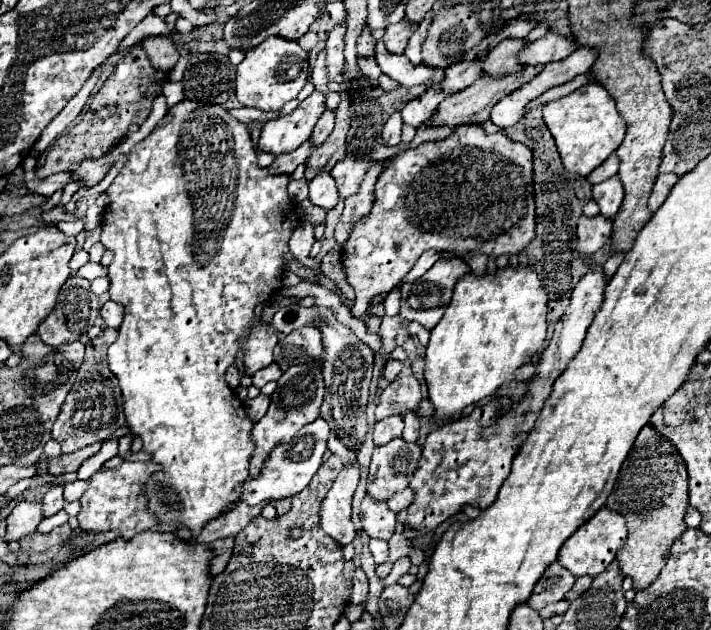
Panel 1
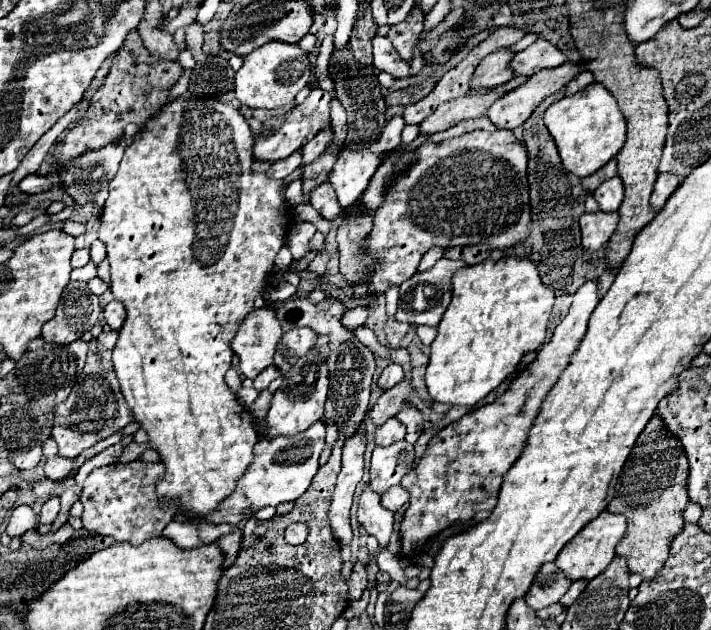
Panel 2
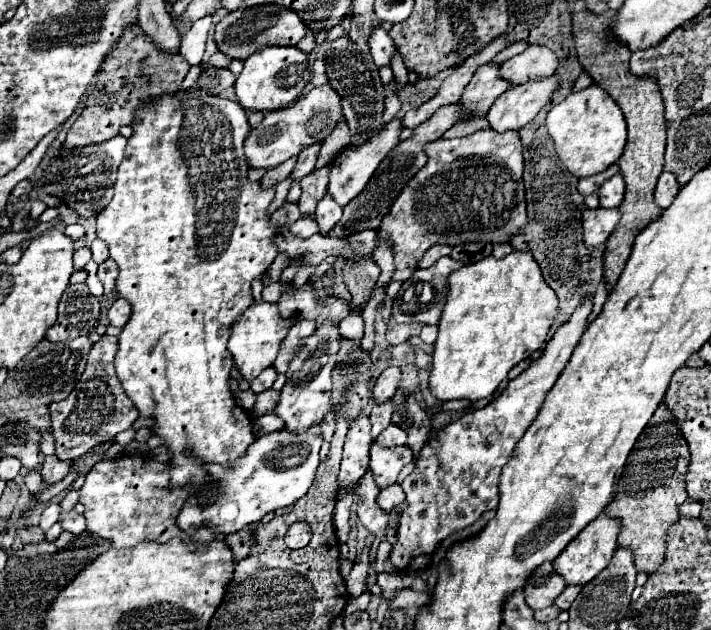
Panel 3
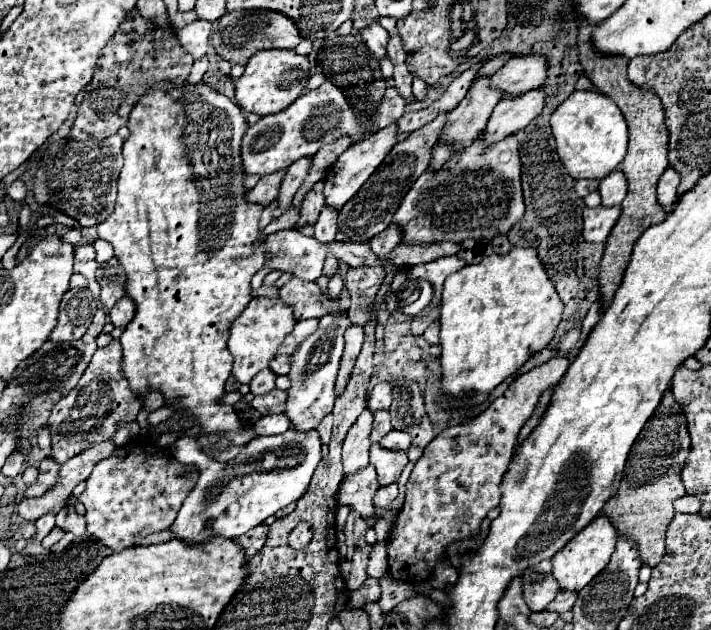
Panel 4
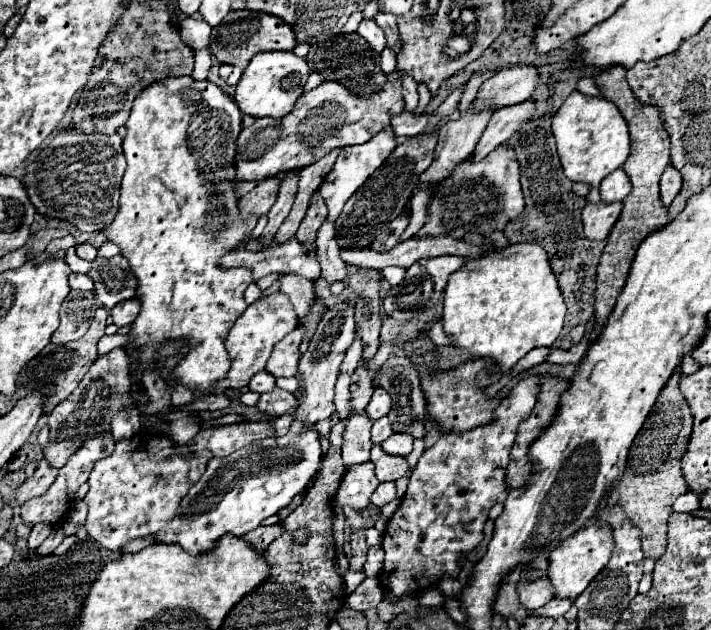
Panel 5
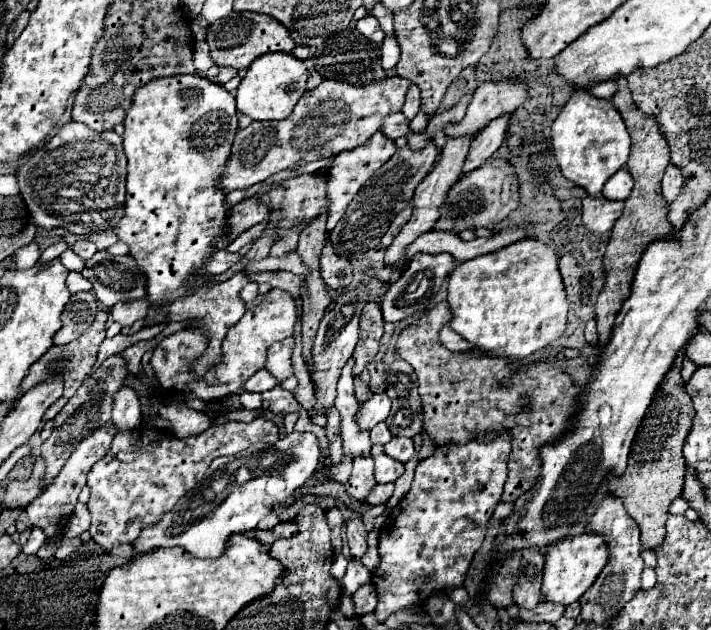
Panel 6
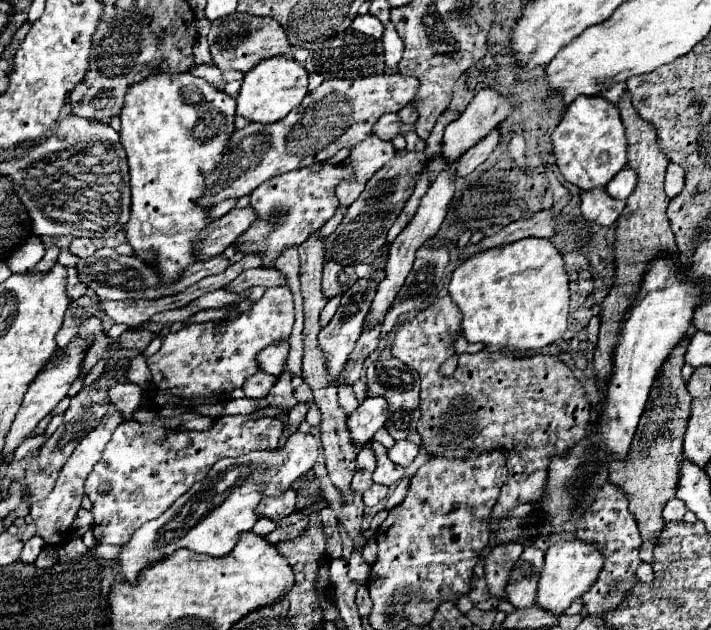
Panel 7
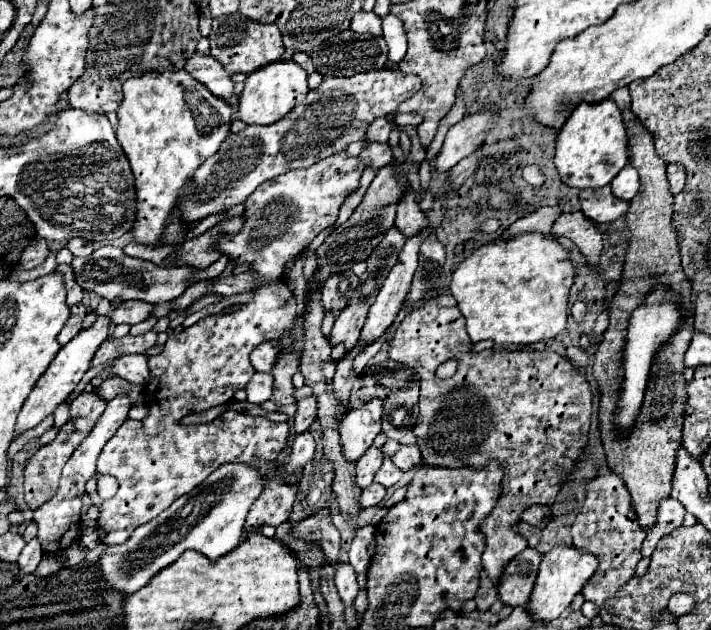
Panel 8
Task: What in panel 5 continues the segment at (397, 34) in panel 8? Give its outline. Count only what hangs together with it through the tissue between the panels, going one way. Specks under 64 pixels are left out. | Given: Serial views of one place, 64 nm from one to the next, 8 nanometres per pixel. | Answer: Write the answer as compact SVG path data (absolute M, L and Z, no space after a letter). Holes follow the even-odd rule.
M388 48L380 54L380 67L386 76L390 76L396 70L396 56Z

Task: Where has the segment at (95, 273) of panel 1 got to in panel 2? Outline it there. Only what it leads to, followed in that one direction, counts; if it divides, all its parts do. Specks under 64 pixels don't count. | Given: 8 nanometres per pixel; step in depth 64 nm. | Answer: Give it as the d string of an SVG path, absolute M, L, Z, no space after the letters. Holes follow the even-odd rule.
M92 262L86 264L86 266L82 266L82 268L78 268L78 270L72 270L72 280L84 280L84 282L88 282L94 276L96 276L96 266Z

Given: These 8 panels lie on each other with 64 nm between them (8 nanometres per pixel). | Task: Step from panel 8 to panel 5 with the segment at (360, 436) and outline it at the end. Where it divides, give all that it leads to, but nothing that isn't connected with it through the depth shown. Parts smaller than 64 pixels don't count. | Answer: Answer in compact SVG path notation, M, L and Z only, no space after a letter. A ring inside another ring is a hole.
M376 386L372 398L370 398L368 406L366 406L366 414L368 414L372 420L378 420L378 418L382 418L382 416L386 416L386 414L390 412L390 406L392 406L390 394L388 394L384 388Z

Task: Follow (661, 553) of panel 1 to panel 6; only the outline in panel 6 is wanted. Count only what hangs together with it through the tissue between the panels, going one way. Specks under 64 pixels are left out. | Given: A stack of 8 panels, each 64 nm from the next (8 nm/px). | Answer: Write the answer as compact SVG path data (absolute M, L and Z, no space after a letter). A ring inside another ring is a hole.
M682 354L678 360L674 360L668 376L660 384L660 390L656 392L642 426L638 428L638 434L634 438L628 466L624 474L612 476L608 490L612 496L620 498L624 502L626 512L636 520L640 532L642 532L642 546L656 550L664 536L666 536L666 520L668 520L668 504L672 504L674 498L682 494L684 488L684 458L682 458L682 446L686 442L686 436L690 432L690 424L694 418L694 408L690 402L690 396L684 390L684 380L680 376L682 368Z

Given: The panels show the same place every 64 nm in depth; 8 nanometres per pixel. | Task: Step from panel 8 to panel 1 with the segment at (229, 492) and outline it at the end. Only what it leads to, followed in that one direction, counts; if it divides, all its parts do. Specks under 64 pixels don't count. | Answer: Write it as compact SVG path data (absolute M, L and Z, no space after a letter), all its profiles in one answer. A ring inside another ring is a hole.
M316 418L312 424L300 428L300 432L288 444L280 444L278 448L272 450L272 456L268 458L268 464L264 464L264 468L260 470L258 478L248 478L244 482L244 492L240 500L246 500L248 504L254 506L260 504L262 500L280 500L300 492L304 486L310 484L312 476L320 468L322 456L326 452L328 436L330 436L330 428L322 418Z

